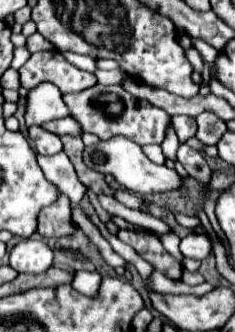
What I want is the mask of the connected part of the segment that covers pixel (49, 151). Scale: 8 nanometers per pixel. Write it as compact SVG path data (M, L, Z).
M30 127L30 141L34 145L34 149L40 155L54 155L62 151L62 141L58 135L42 129L42 127Z

